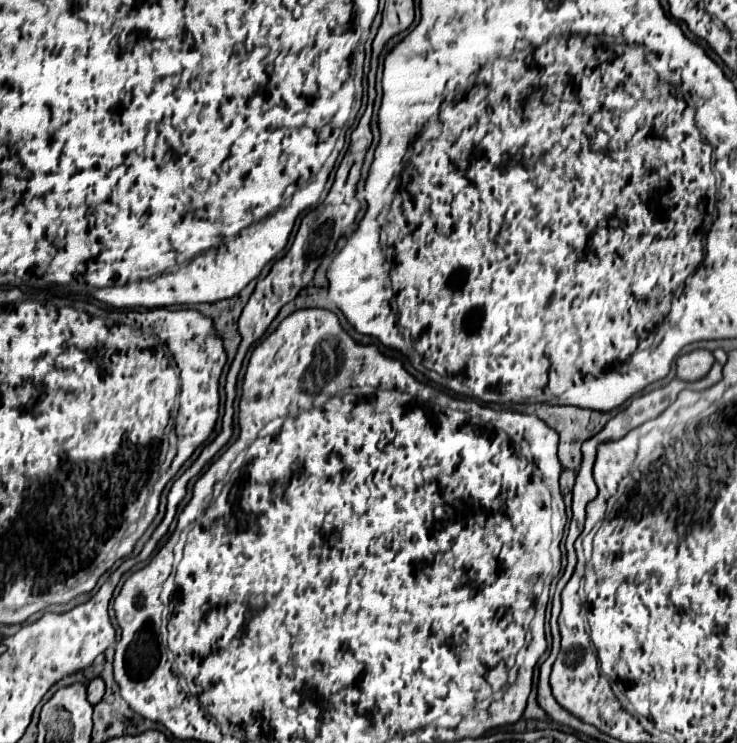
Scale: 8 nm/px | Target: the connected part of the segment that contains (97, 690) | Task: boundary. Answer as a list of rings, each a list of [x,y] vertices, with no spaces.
[[[93,678],[89,684],[87,684],[87,698],[91,704],[97,704],[105,694],[105,682],[103,678]]]

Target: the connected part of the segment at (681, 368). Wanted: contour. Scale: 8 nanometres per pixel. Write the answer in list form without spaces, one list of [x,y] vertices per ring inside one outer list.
[[[693,350],[689,354],[683,354],[677,358],[677,378],[689,382],[699,380],[703,378],[703,374],[707,374],[713,362],[715,358],[709,350]]]

